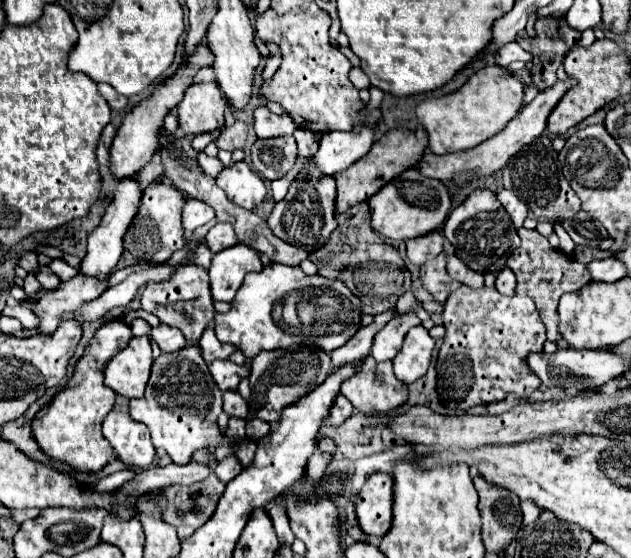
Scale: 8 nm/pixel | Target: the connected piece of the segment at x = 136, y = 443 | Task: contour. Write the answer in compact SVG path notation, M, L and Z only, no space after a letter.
M109 412L103 422L103 436L111 442L119 460L133 470L145 470L155 458L149 428L131 420L125 412Z

